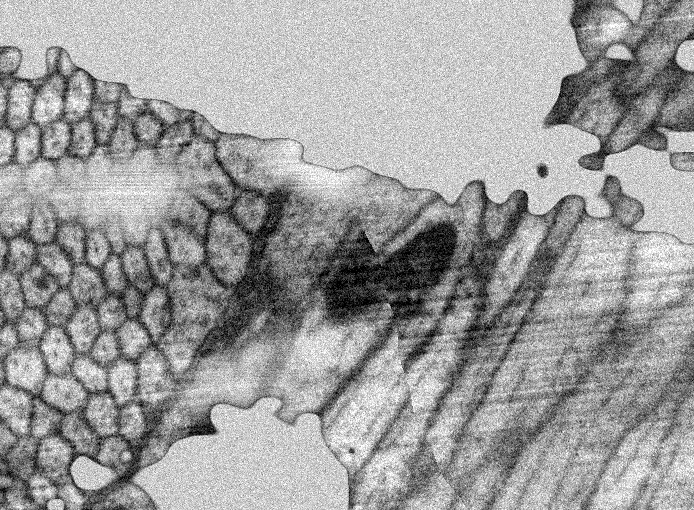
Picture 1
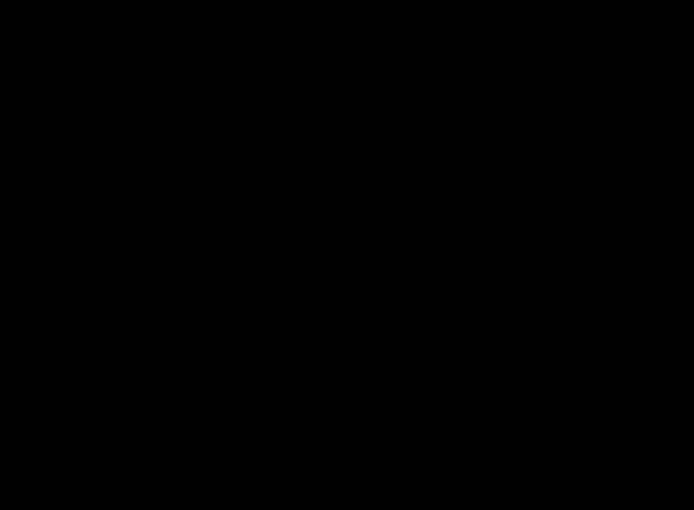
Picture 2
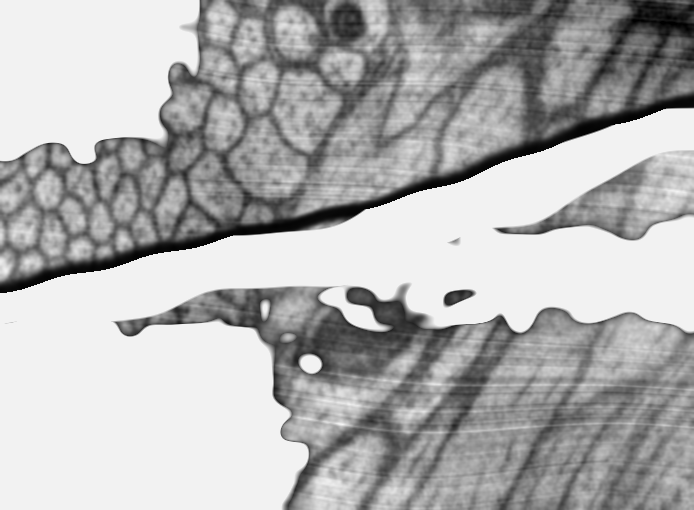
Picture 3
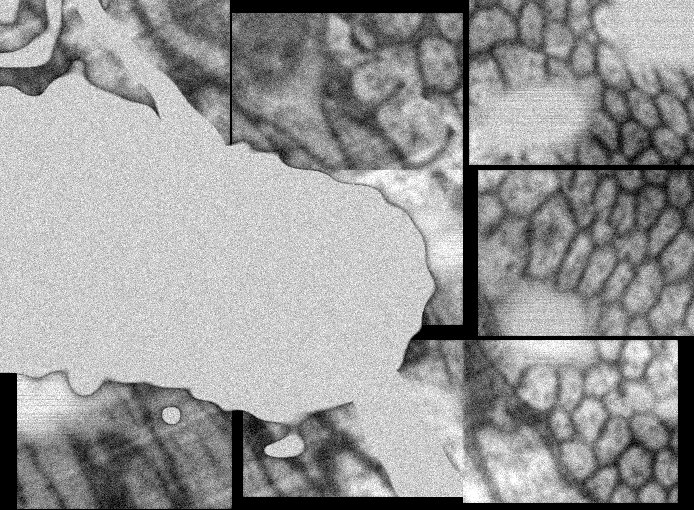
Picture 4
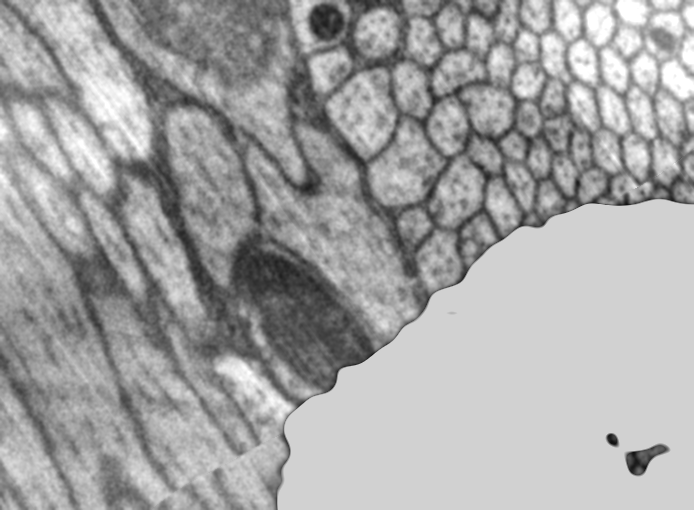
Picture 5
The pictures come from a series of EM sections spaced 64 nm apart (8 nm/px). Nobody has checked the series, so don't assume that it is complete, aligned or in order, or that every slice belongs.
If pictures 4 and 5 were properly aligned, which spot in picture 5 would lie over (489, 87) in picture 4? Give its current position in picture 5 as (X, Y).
(456, 134)

